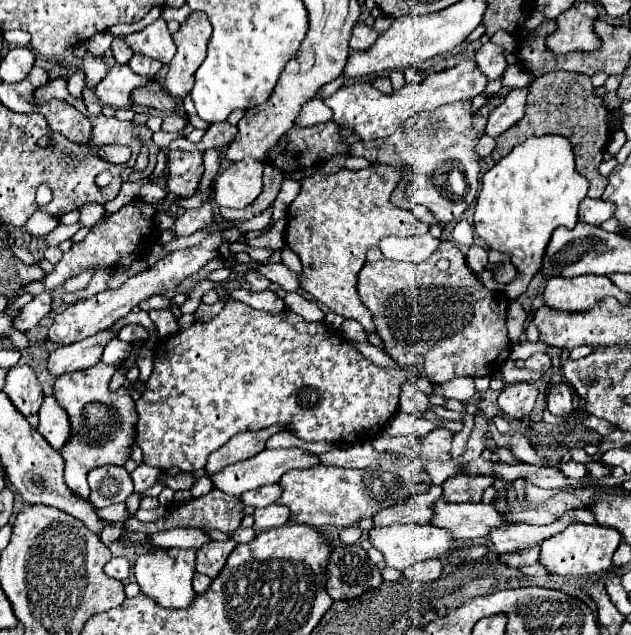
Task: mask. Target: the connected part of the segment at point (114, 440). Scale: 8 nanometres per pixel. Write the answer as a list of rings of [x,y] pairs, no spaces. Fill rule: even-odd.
[[[100,361],[92,369],[60,375],[54,385],[54,397],[70,415],[72,423],[72,437],[60,451],[66,465],[64,483],[80,499],[88,499],[90,493],[86,483],[88,471],[100,465],[124,465],[134,443],[138,415],[128,389],[118,389],[114,393],[108,391],[108,383],[114,373],[116,365],[106,365]]]

